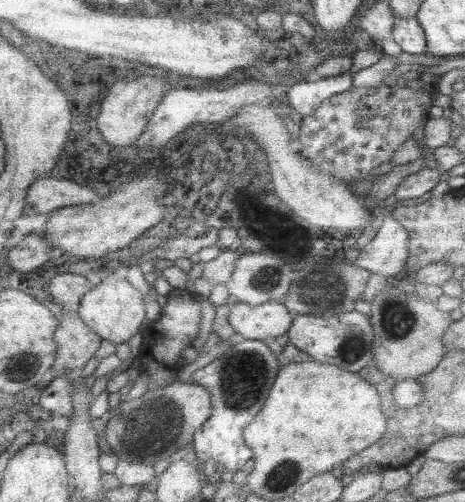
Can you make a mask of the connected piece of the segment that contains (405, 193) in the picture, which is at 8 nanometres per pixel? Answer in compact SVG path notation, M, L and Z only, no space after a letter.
M425 166L421 170L402 178L393 193L397 202L417 198L425 192L429 192L444 177L444 173L438 168L429 169Z

